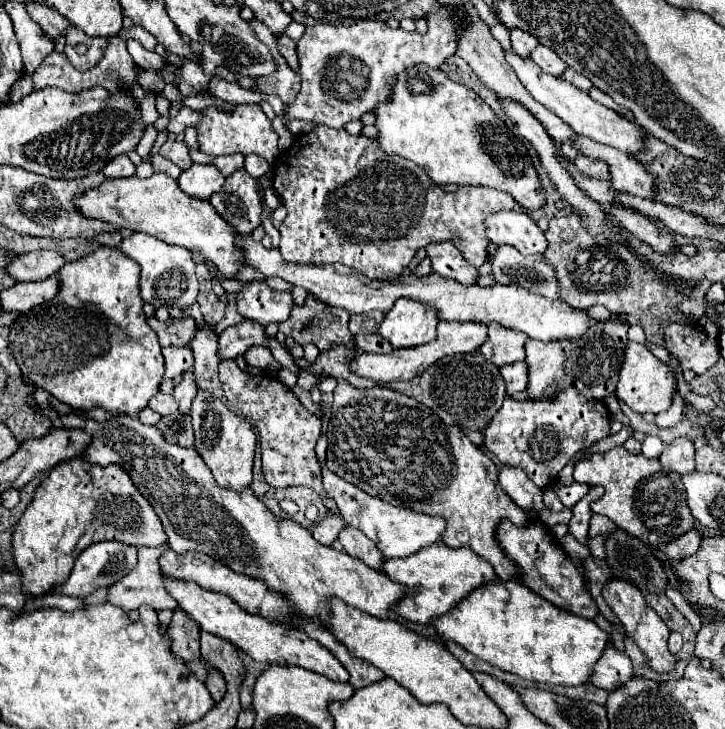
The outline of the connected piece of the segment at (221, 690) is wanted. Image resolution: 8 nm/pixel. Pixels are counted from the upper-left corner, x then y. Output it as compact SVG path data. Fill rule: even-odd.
M209 667L207 671L209 671L209 673L207 673L207 679L205 679L205 687L209 689L211 697L213 697L215 701L219 701L219 699L225 695L225 681L223 681L223 675L221 675L215 667Z

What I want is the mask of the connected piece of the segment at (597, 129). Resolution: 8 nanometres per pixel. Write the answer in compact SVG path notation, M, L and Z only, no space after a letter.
M507 49L505 57L507 57L507 63L513 67L513 71L517 73L519 81L523 83L523 87L531 93L531 97L535 101L539 101L541 105L545 105L549 111L553 111L563 121L567 121L575 129L575 133L585 135L585 137L589 137L589 139L593 139L597 143L611 145L611 147L615 147L615 149L619 149L623 153L629 153L629 155L633 155L635 151L641 151L645 147L641 127L627 121L619 113L603 107L601 103L593 101L589 97L589 93L577 89L575 85L571 85L563 77L553 77L553 75L543 73L539 67L535 67L535 61L529 61L529 57L519 57L513 49Z

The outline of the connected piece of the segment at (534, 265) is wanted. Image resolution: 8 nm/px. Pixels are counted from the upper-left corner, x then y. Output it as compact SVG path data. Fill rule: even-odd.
M501 245L497 249L497 255L493 257L493 275L501 285L515 283L519 287L525 287L531 293L537 293L549 299L559 299L559 279L555 277L555 267L547 265L543 255L521 255L515 247Z

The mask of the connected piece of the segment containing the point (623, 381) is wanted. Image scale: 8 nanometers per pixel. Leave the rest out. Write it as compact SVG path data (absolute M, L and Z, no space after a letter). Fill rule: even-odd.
M629 341L623 351L623 363L619 369L619 383L617 383L615 395L623 403L627 403L633 411L661 413L669 409L673 393L675 393L675 379L669 365L661 363L655 355L651 355L651 351L643 343Z

